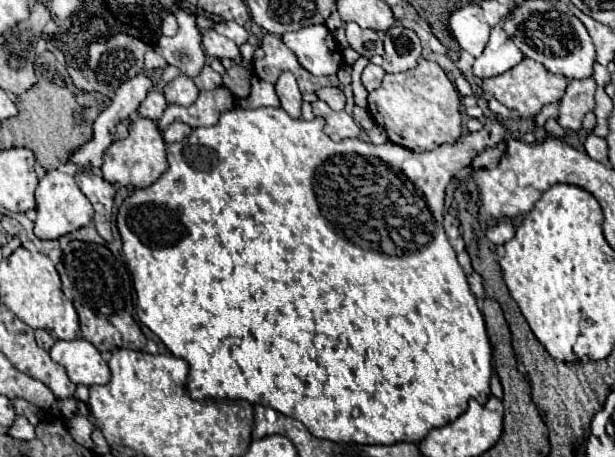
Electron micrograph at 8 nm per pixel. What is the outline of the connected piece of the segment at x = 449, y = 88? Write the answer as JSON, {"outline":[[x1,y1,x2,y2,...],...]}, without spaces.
{"outline":[[419,59,413,69,385,75,381,87,369,93,369,113,385,129,389,141,419,153,455,143,463,135,459,91,445,71,429,59]]}

